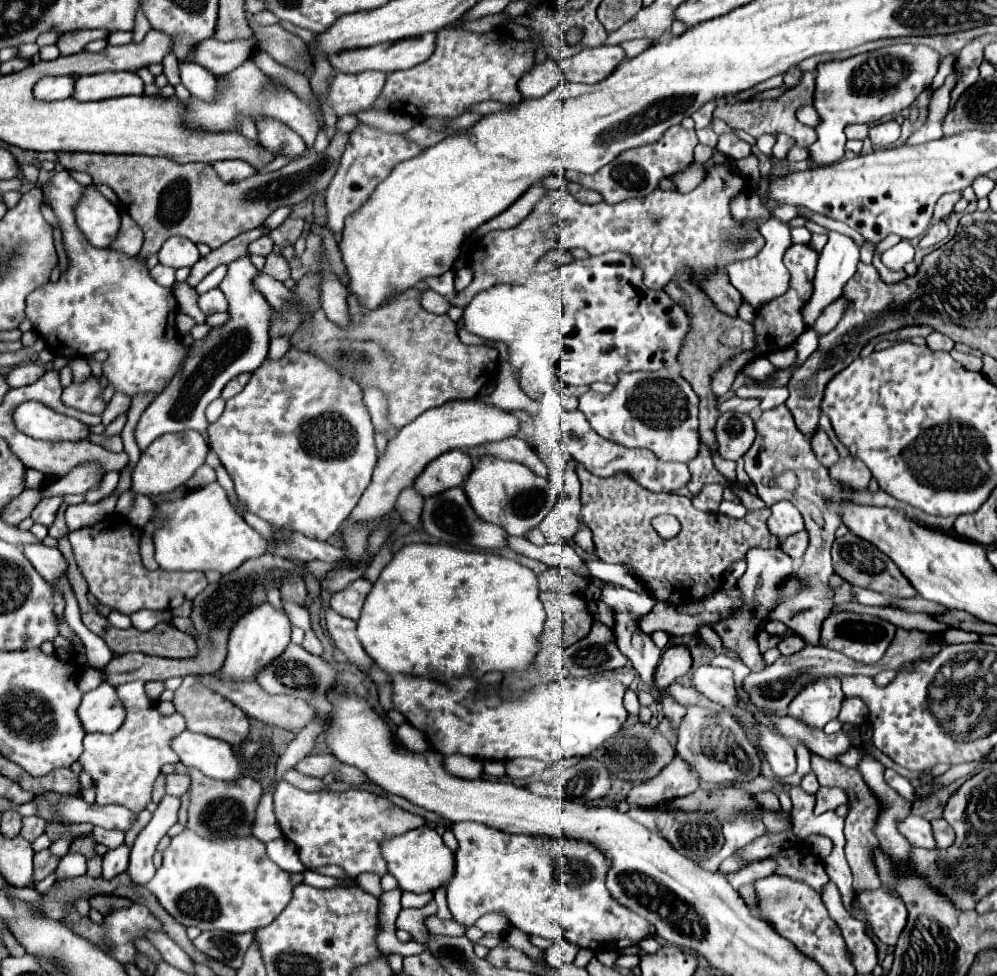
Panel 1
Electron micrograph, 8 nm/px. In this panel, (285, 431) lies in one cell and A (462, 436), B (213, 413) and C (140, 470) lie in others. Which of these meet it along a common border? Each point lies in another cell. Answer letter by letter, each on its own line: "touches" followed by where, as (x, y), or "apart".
A: touches (364, 490)
B: touches (220, 414)
C: touches (207, 440)

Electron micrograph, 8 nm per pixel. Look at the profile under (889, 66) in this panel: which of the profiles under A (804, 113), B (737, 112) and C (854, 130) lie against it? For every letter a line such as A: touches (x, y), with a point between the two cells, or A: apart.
A: touches (817, 114)
B: touches (814, 88)
C: touches (852, 124)

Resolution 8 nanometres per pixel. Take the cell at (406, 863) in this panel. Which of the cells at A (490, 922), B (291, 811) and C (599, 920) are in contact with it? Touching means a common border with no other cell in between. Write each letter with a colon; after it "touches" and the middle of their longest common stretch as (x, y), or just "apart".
A: apart
B: touches (395, 837)
C: touches (454, 869)

